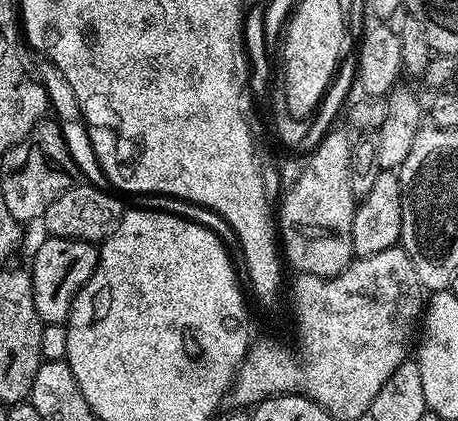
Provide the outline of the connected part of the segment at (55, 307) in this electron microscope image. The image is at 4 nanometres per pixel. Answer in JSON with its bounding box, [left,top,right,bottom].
[28,238,99,324]

